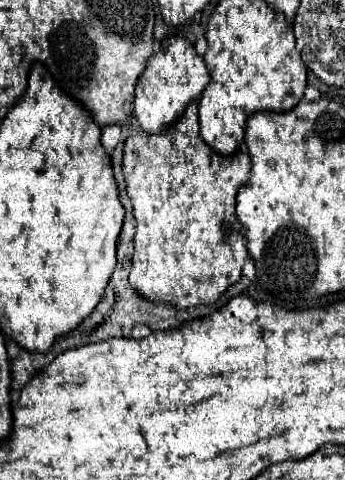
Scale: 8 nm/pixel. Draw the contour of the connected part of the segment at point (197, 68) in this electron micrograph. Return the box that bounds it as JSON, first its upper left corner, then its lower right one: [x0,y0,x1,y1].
[133,36,209,132]

